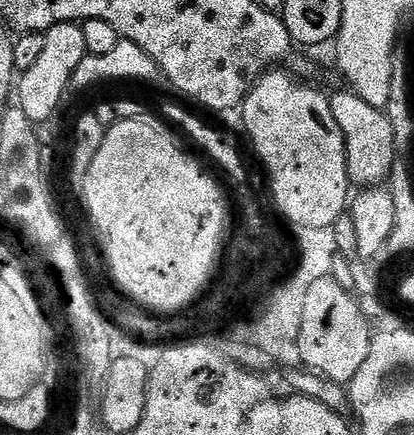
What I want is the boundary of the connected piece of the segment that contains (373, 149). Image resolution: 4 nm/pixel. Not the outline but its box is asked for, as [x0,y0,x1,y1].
[329,89,396,189]

